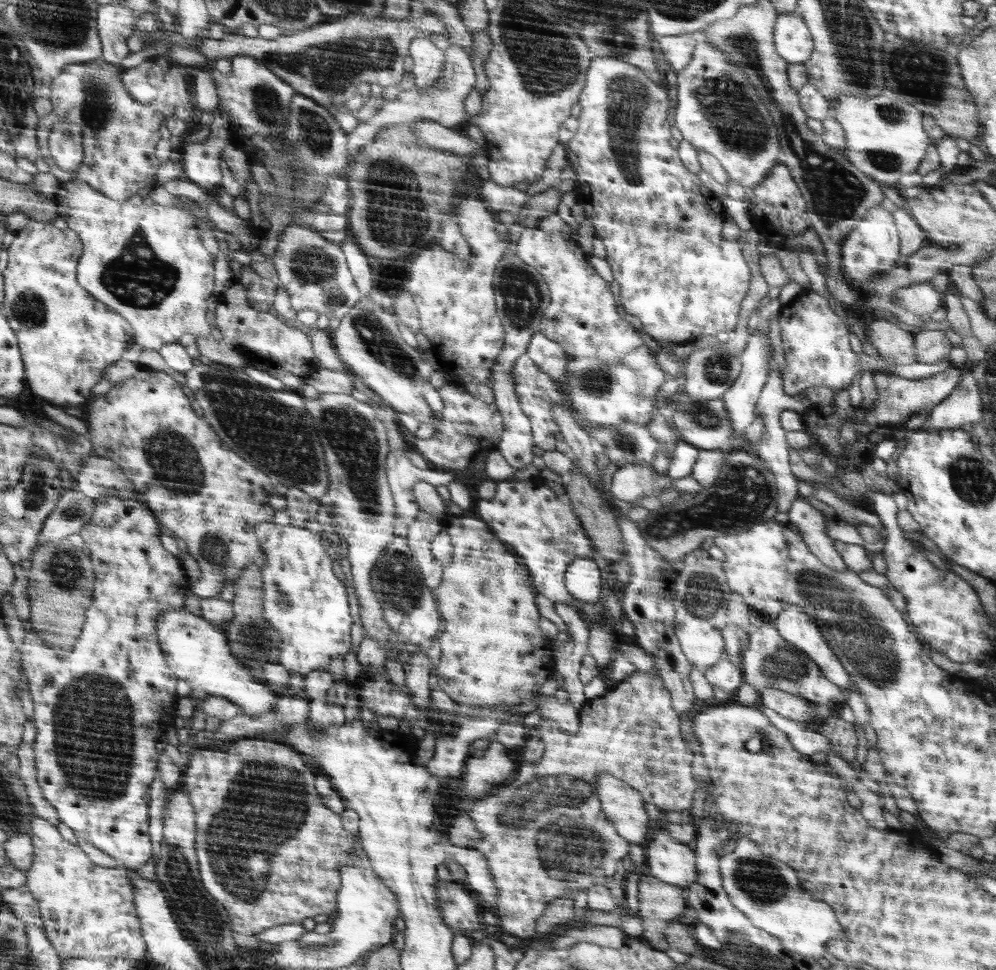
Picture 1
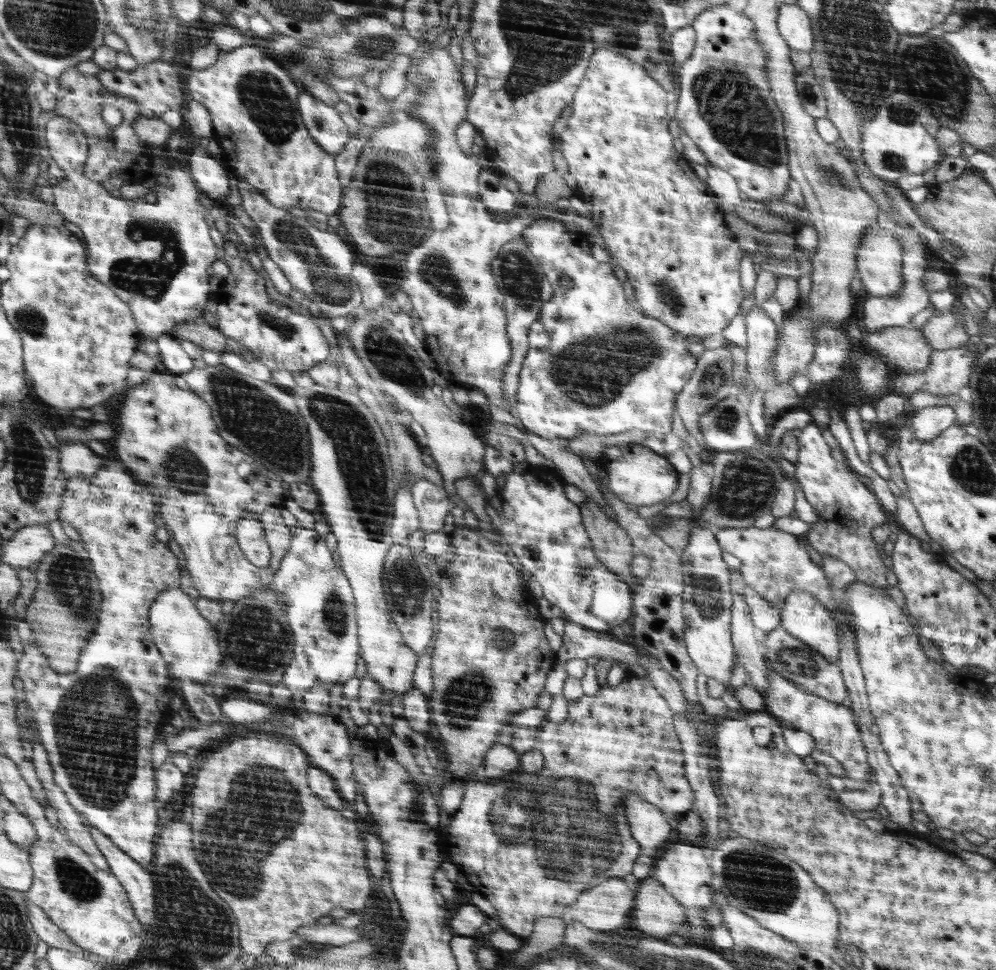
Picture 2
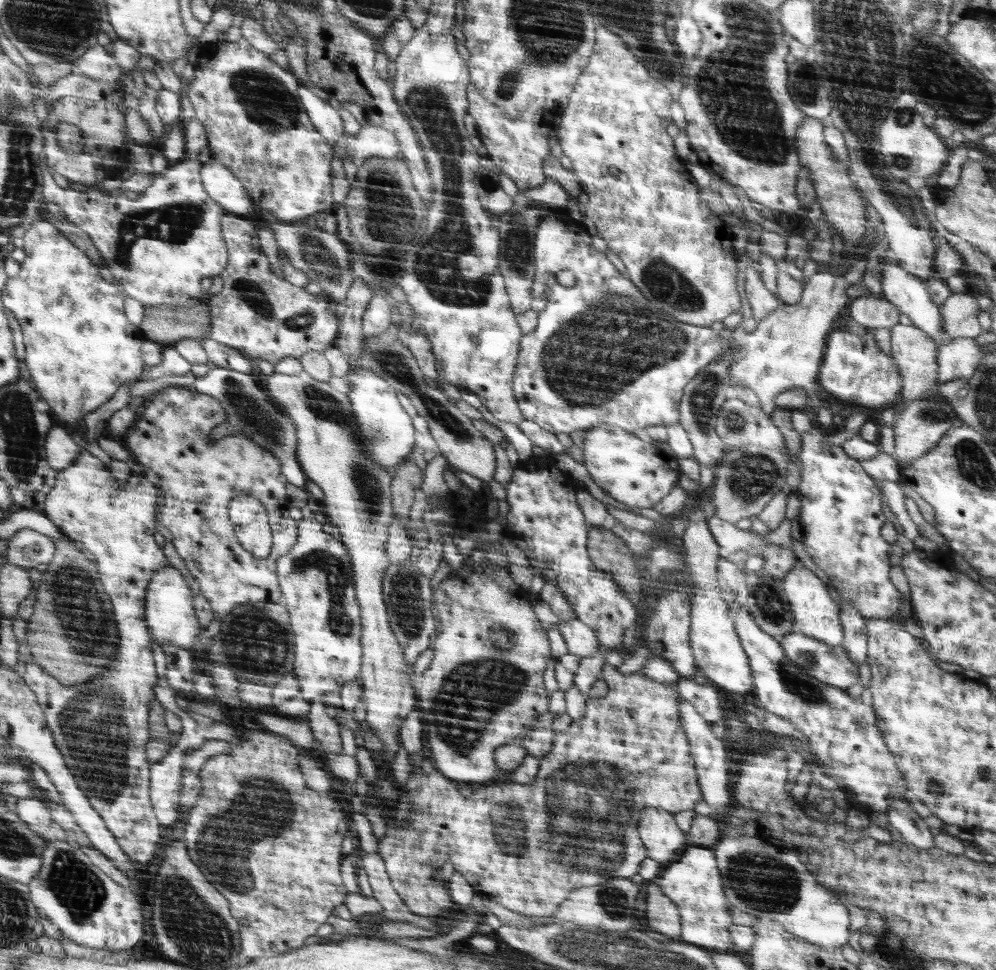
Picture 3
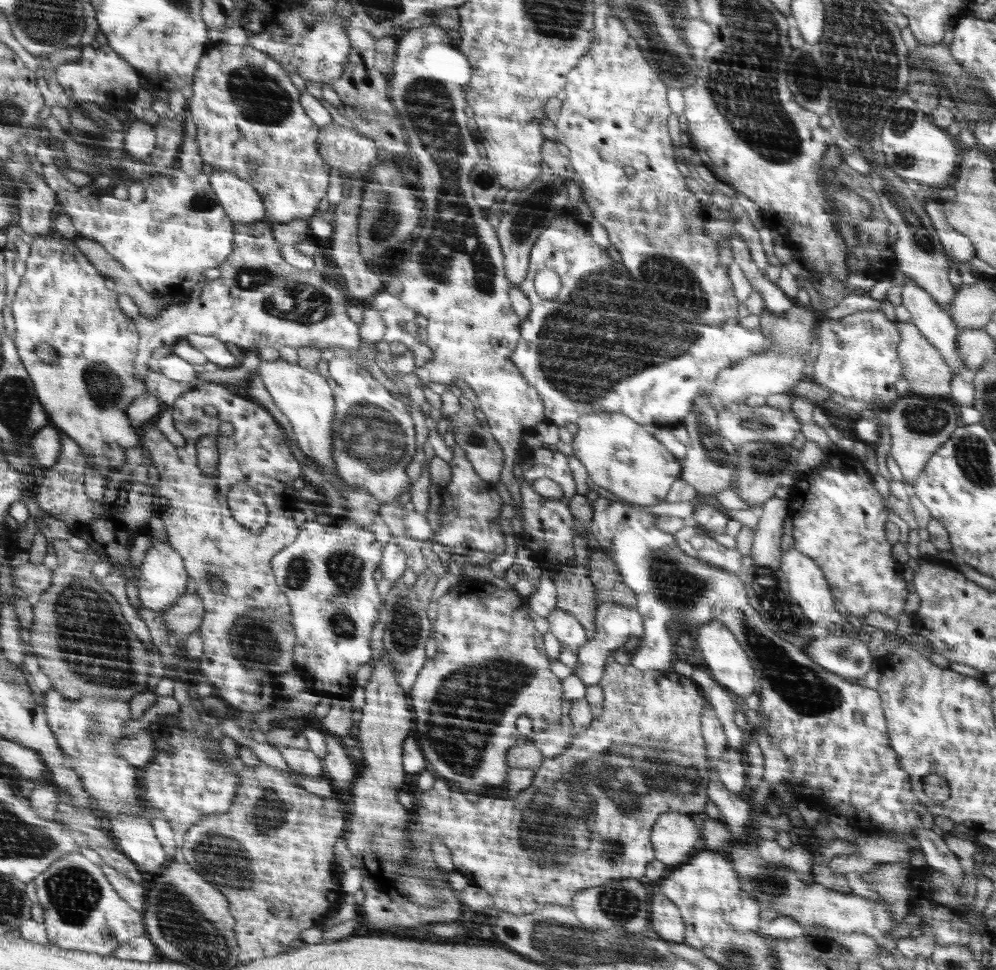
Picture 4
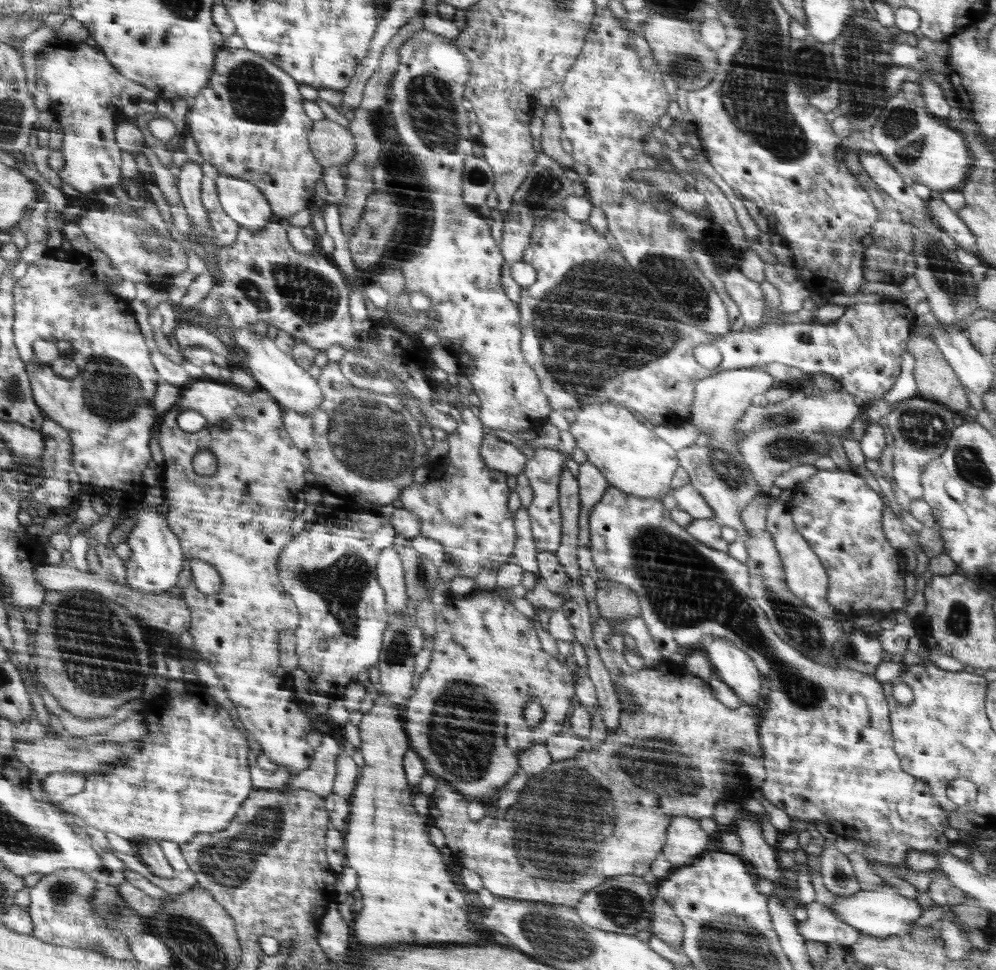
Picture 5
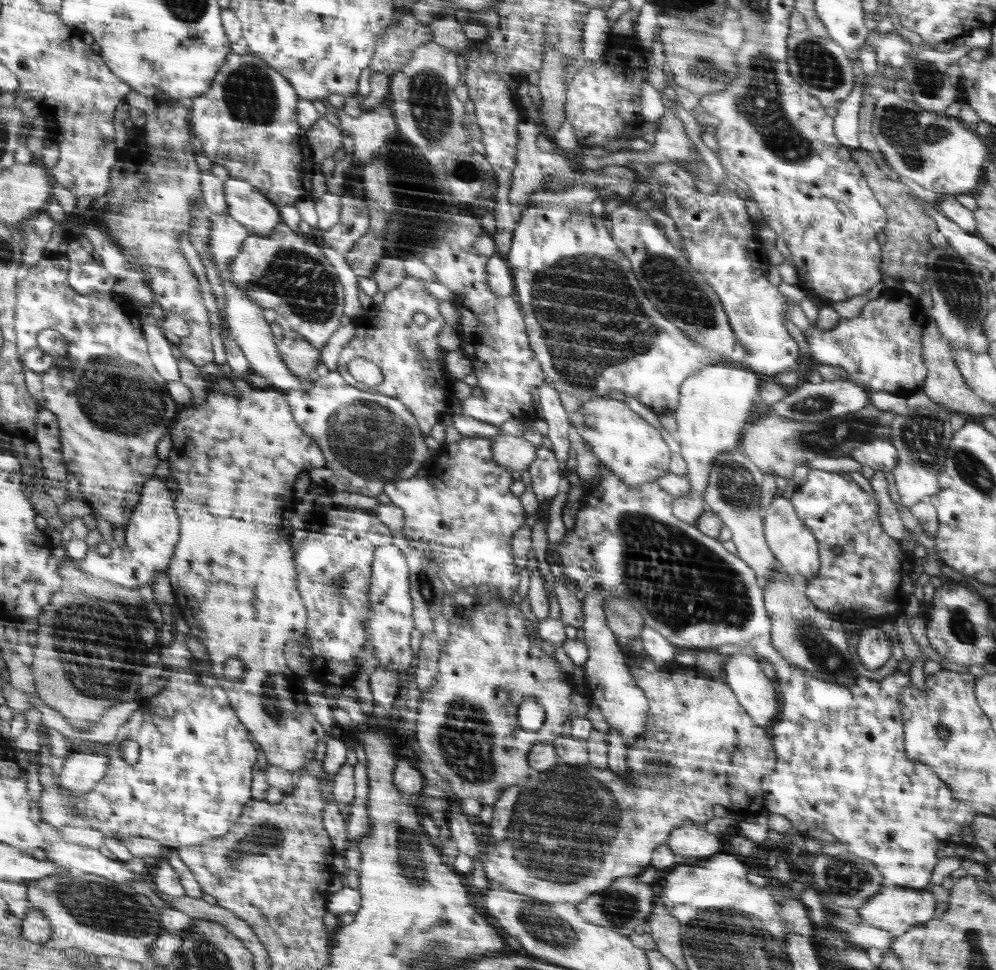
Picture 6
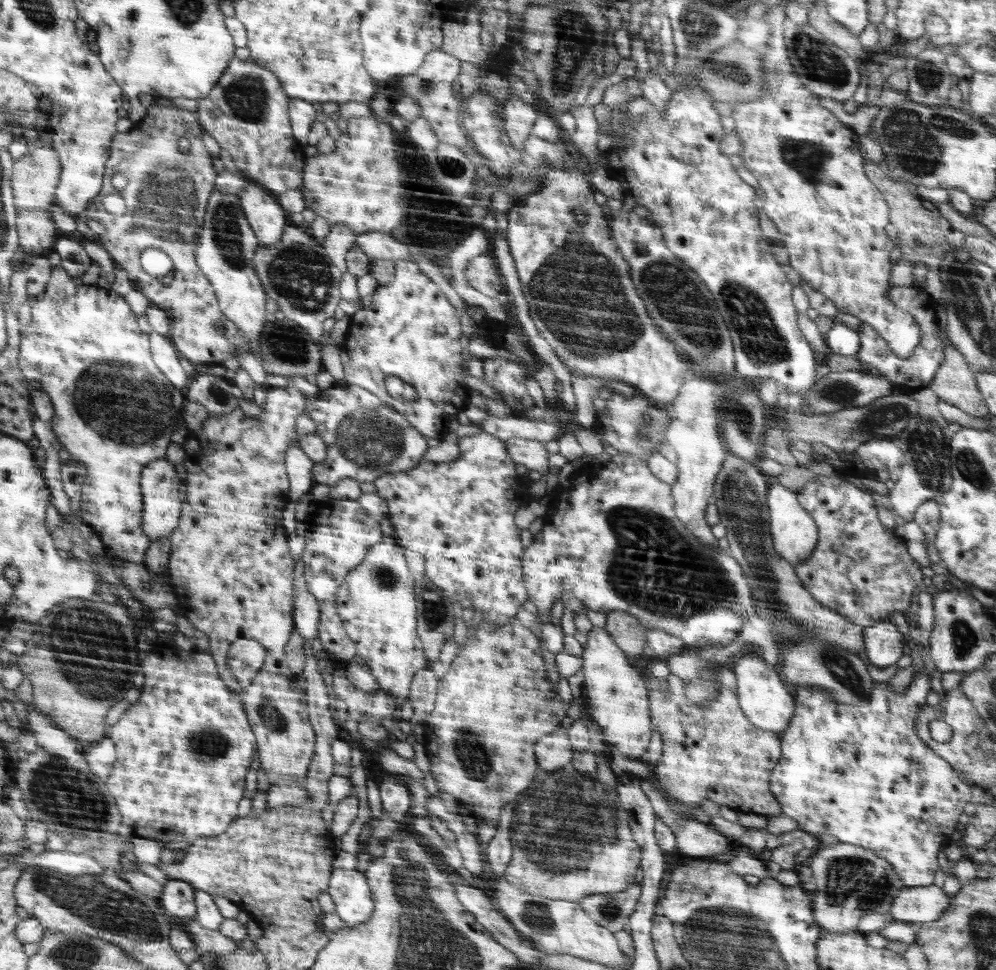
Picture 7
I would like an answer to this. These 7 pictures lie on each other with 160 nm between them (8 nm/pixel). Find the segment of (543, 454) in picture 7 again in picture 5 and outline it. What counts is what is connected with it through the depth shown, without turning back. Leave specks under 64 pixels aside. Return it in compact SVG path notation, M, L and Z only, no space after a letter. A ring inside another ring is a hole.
M488 431L480 451L485 464L490 468L511 472L512 475L524 472L525 464L528 462L520 449L494 435L492 436Z

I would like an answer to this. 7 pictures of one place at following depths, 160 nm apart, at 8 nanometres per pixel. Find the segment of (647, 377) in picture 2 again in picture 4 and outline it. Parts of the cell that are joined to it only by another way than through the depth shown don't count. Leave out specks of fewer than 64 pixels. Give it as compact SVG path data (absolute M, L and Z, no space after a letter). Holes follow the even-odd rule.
M558 216L546 226L533 244L529 264L526 278L519 288L532 302L532 310L526 320L520 321L521 340L517 343L512 360L522 370L526 382L534 386L545 402L546 421L557 428L564 427L566 423L577 423L582 416L596 411L622 413L642 426L676 426L692 410L694 398L704 393L716 381L720 372L753 354L765 353L773 345L769 338L765 338L760 327L749 330L735 321L718 326L696 324L689 323L674 313L668 316L669 311L660 307L648 293L640 290L629 269L620 262L614 262L592 240L589 223L580 222L580 218L571 220ZM544 268L553 270L560 276L562 294L556 298L546 300L536 292L533 283L535 276Z

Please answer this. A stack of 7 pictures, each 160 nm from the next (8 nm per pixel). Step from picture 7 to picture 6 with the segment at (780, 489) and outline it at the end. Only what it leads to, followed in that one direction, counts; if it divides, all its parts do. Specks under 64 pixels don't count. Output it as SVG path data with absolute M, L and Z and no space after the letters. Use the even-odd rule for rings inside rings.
M778 493L772 503L765 510L763 516L763 531L769 549L774 553L776 560L780 563L782 571L787 575L796 574L810 582L819 573L820 559L816 537L812 531L798 518L791 500Z

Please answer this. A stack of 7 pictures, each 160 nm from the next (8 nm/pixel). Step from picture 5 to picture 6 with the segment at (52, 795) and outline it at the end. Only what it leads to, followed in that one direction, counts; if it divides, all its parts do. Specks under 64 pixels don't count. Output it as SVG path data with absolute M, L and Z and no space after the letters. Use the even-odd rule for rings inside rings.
M72 750L57 774L57 784L62 789L75 794L84 794L92 790L98 780L106 774L108 758L100 752L90 750Z

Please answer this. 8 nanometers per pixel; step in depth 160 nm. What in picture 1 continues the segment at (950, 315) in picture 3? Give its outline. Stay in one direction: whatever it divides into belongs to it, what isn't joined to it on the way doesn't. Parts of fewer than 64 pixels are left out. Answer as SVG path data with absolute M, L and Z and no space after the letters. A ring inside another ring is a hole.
M922 330L913 339L917 362L931 364L948 360L952 344L942 330Z

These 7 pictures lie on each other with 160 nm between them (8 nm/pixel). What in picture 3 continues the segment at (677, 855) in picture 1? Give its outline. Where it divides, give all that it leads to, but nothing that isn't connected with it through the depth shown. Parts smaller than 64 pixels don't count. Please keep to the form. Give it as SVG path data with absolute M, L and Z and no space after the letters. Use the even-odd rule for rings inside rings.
M694 845L694 848L684 850L671 862L672 864L655 882L672 902L678 904L682 940L704 946L704 948L714 948L718 952L734 952L728 932L728 928L734 924L733 918L728 914L732 905L724 898L722 875L716 865L716 857L711 847Z

